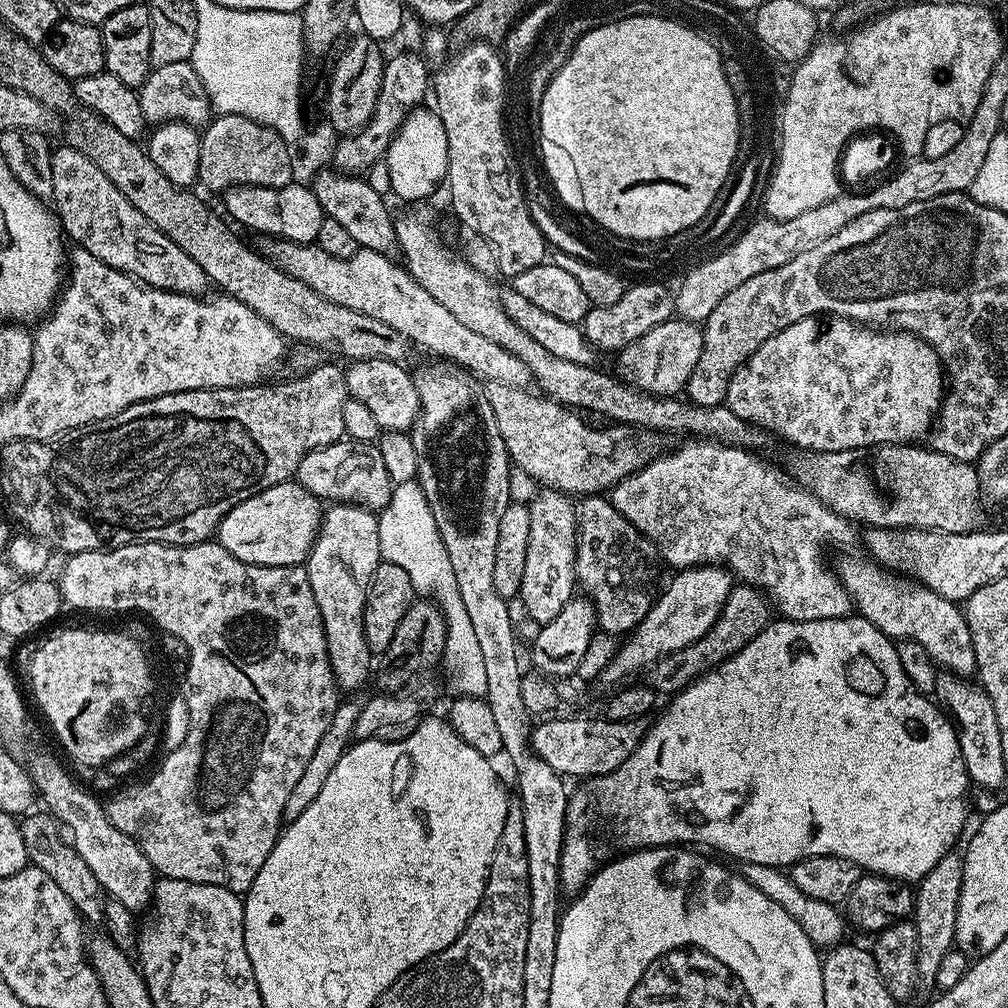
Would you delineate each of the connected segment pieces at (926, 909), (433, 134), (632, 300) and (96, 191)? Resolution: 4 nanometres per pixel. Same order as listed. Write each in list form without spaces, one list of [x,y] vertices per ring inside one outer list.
[[[953,850],[945,854],[934,870],[927,872],[915,885],[916,906],[914,923],[918,930],[918,980],[921,985],[935,985],[938,966],[948,952],[953,951],[956,944],[956,923],[958,922],[958,900],[962,894],[962,878],[964,877],[964,858],[959,851]]]
[[[431,107],[412,109],[405,116],[396,136],[388,147],[386,175],[390,178],[391,195],[401,196],[404,202],[424,202],[436,187],[445,183],[448,175],[448,147],[442,118]]]
[[[636,284],[625,287],[622,298],[610,306],[592,306],[584,320],[582,327],[585,338],[592,343],[592,347],[601,353],[619,353],[620,349],[630,346],[646,330],[654,330],[662,322],[673,319],[674,316],[674,292],[664,284]]]
[[[67,146],[58,147],[52,153],[52,199],[54,211],[59,219],[63,235],[67,237],[73,245],[90,250],[94,258],[106,262],[106,266],[114,266],[114,270],[125,272],[127,276],[133,276],[140,283],[148,285],[149,288],[161,288],[167,292],[185,292],[188,296],[200,296],[204,287],[209,287],[208,275],[171,240],[162,230],[158,230],[147,218],[126,199],[98,170],[98,166],[86,154],[82,154],[77,148]]]

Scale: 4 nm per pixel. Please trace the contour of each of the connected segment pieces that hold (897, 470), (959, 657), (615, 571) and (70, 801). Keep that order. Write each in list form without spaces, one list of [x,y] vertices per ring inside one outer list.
[[[913,442],[876,444],[872,448],[833,452],[796,450],[793,453],[788,460],[788,468],[786,467],[787,475],[806,490],[810,490],[810,494],[818,497],[826,507],[840,516],[847,516],[849,521],[861,520],[864,526],[874,528],[921,528],[950,534],[979,532],[987,525],[984,524],[988,516],[984,513],[985,501],[982,499],[975,463],[950,458],[950,454],[935,452],[930,446]]]
[[[844,556],[838,567],[840,584],[852,597],[855,611],[878,626],[878,630],[891,636],[893,641],[913,640],[921,643],[926,654],[930,654],[933,664],[941,669],[953,672],[955,676],[971,677],[976,670],[974,642],[970,638],[970,626],[961,605],[957,601],[942,598],[942,594],[934,594],[919,583],[906,584],[895,580],[900,578],[873,559],[865,559]]]
[[[588,494],[578,504],[578,535],[576,538],[576,578],[581,589],[585,588],[593,606],[596,608],[596,622],[604,634],[616,632],[631,633],[642,618],[652,608],[654,591],[652,583],[656,580],[658,553],[656,545],[635,528],[611,502],[600,494]]]
[[[52,756],[34,757],[30,775],[39,799],[44,799],[45,806],[49,808],[45,809],[70,833],[70,843],[76,847],[78,854],[82,854],[82,862],[90,866],[105,893],[111,899],[122,902],[122,906],[129,908],[133,914],[139,913],[139,908],[147,909],[152,902],[157,873],[139,844],[110,822],[105,805],[99,804],[82,785],[75,784],[71,774]]]

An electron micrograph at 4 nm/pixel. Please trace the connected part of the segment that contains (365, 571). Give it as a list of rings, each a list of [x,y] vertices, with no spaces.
[[[333,503],[332,508],[323,513],[320,531],[306,561],[310,590],[314,590],[314,602],[322,614],[322,626],[326,634],[326,650],[330,658],[330,670],[336,680],[336,687],[352,694],[368,680],[368,671],[372,668],[374,654],[368,649],[364,633],[364,603],[374,570],[382,559],[378,542],[378,516],[371,508],[361,508],[358,504]]]

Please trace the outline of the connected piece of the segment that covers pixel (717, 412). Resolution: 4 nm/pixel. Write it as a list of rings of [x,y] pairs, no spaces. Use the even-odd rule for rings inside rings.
[[[428,206],[405,207],[408,209],[401,216],[395,217],[398,252],[400,256],[404,255],[404,267],[436,301],[442,302],[442,306],[454,314],[454,318],[458,318],[458,322],[484,335],[489,342],[510,350],[514,358],[522,358],[534,384],[536,380],[535,387],[549,400],[573,410],[597,412],[598,415],[605,416],[608,419],[605,421],[608,422],[633,424],[635,428],[651,428],[662,434],[690,432],[689,435],[715,439],[737,448],[759,449],[759,444],[766,439],[764,429],[757,428],[749,420],[738,418],[738,414],[734,414],[734,410],[724,404],[707,408],[676,396],[651,396],[649,392],[642,392],[624,383],[613,373],[612,377],[610,373],[603,372],[600,366],[570,362],[567,358],[557,358],[550,354],[546,346],[541,346],[536,339],[530,338],[530,334],[526,334],[526,330],[522,330],[522,326],[510,318],[510,314],[506,314],[501,289],[492,285],[491,278],[486,273],[479,272],[470,261],[463,260],[454,249],[444,245],[439,230],[432,225],[436,220],[435,214],[424,207]]]

